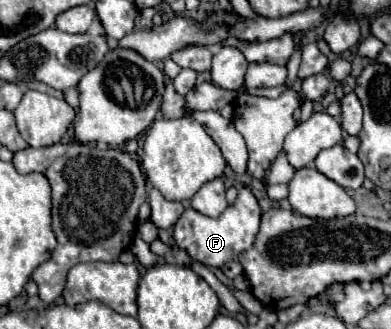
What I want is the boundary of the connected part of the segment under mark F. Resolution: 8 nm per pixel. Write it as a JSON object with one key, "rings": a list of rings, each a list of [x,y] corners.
{"rings":[[[242,187],[238,191],[236,203],[228,205],[228,209],[216,219],[210,219],[194,209],[186,209],[184,215],[178,219],[178,223],[174,225],[172,237],[174,237],[174,243],[180,249],[184,249],[194,261],[200,261],[206,267],[224,267],[226,263],[238,259],[240,253],[248,251],[248,247],[252,247],[258,235],[260,217],[262,217],[262,209],[256,197],[248,187]]]}

